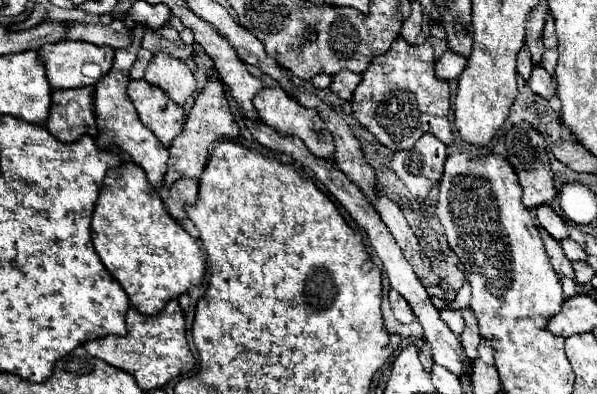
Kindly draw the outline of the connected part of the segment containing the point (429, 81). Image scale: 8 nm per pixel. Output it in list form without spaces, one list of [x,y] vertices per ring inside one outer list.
[[[396,38],[386,54],[374,56],[368,70],[362,74],[354,98],[350,102],[354,118],[374,134],[374,138],[390,150],[410,148],[422,134],[430,132],[446,146],[452,144],[450,112],[450,86],[434,74],[434,50],[428,42],[410,46],[406,40]]]

